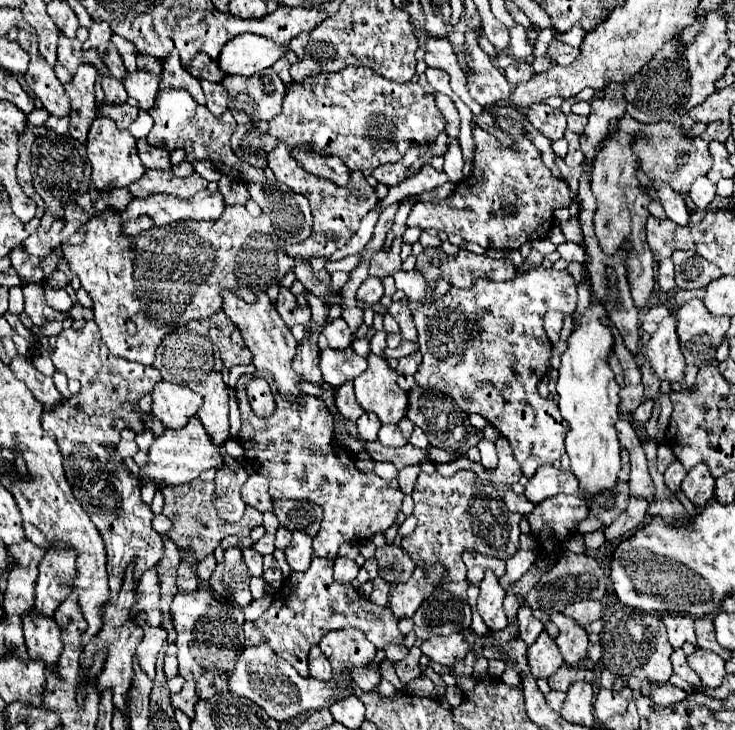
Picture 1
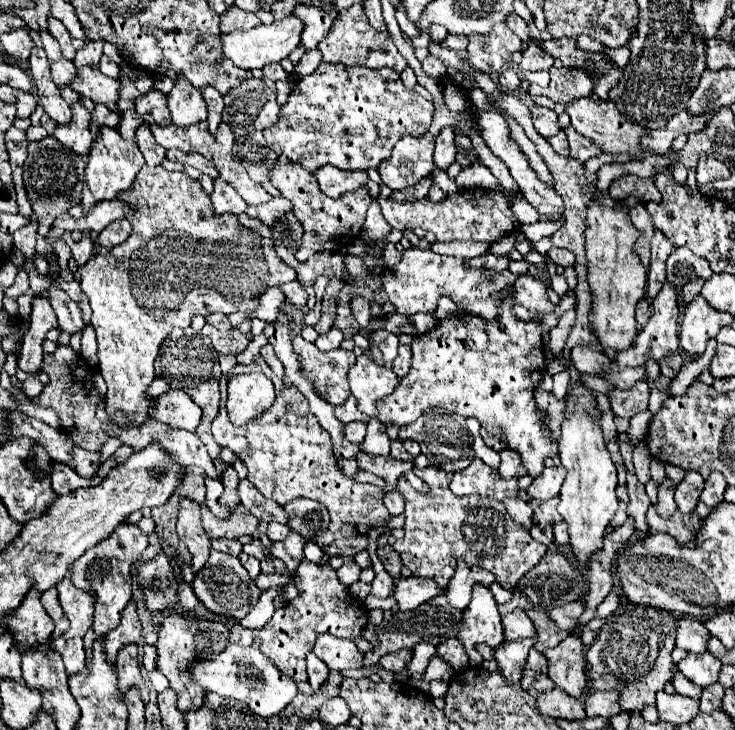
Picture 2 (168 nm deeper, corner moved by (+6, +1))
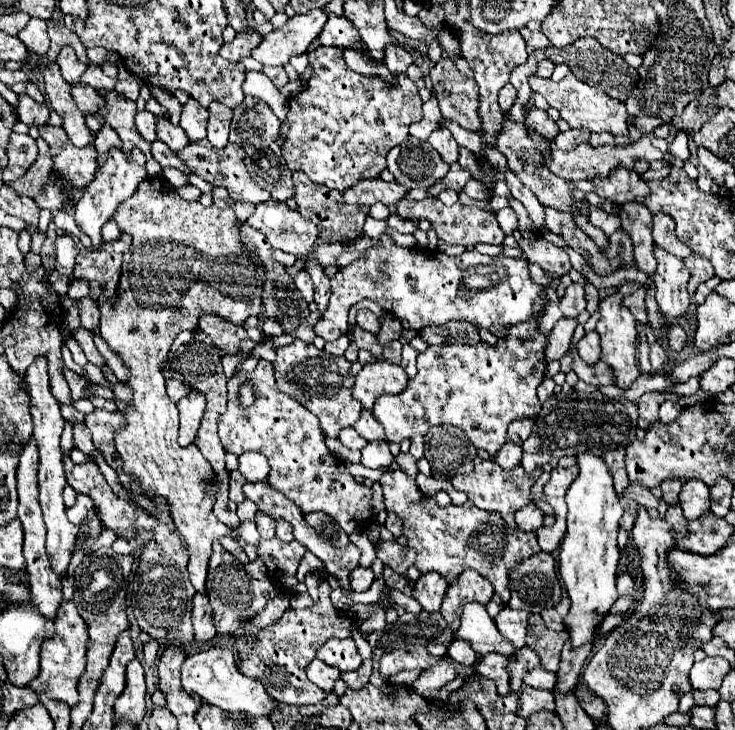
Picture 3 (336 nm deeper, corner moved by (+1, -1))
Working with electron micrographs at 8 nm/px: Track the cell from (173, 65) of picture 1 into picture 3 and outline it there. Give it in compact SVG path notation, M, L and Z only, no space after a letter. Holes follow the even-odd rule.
M189 98L189 102L183 106L179 126L187 132L191 142L205 138L205 134L207 134L207 116L209 116L209 112L203 106L199 106L199 102L195 102L195 98Z

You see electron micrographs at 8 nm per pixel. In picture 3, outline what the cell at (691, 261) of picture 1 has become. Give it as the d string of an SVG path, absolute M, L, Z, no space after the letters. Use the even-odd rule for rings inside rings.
M691 254L685 260L685 266L691 272L691 278L689 278L689 294L693 294L701 282L705 282L705 280L709 280L709 278L715 276L711 262L707 258L699 256L699 254Z

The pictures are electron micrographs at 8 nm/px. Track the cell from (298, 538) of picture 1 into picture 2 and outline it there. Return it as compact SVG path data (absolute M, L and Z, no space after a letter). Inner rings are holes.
M290 532L282 542L274 542L272 544L272 552L270 554L280 558L280 560L284 560L290 572L296 572L296 568L304 560L304 552L302 552L304 542L306 540L298 532Z

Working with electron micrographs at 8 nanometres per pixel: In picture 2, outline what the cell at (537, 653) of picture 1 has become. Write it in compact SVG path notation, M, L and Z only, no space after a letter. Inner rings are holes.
M536 638L504 642L494 652L494 658L502 668L502 676L510 684L520 684L522 672L524 672L524 666L526 666L526 656L528 656L528 652L534 644L536 644Z

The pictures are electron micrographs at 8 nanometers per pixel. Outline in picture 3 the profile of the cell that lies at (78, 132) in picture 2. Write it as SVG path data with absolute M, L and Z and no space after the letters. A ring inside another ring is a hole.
M49 125L39 127L39 134L41 138L49 144L51 148L51 158L53 158L53 174L57 176L57 184L55 182L49 182L41 188L41 192L33 198L35 204L39 208L47 208L51 212L55 210L61 210L63 204L67 202L77 202L81 198L81 192L87 188L87 184L93 180L95 176L95 170L97 170L97 150L95 146L87 146L87 148L75 148L71 144L69 138L64 138L64 129L62 127L51 127Z

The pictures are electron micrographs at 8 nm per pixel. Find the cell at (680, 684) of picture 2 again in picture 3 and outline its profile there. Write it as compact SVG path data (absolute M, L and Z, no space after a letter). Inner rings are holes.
M693 690L695 704L697 706L717 706L719 704L719 692L717 690Z

